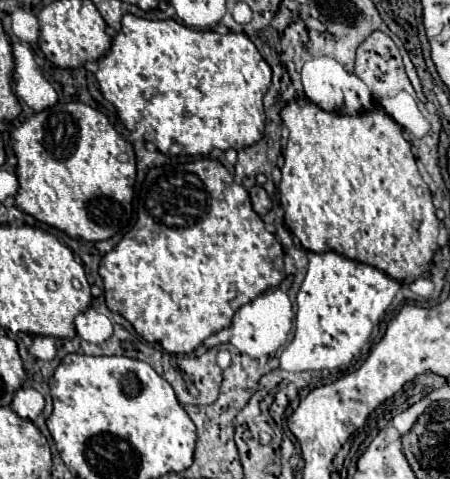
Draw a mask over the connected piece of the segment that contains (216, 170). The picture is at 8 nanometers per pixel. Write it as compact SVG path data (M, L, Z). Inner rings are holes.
M143 142L133 146L137 154L135 196L141 212L137 212L135 226L99 264L107 308L129 320L147 342L161 344L169 354L189 354L205 338L227 328L237 308L283 282L283 248L253 212L247 190L233 180L219 160L199 158L187 164L147 168L151 152L145 150Z

